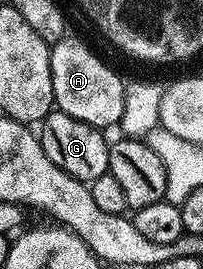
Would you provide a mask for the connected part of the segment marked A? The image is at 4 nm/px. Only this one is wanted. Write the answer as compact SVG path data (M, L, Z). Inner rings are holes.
M68 35L51 46L50 70L53 72L55 106L75 119L98 129L120 124L124 111L126 82L79 39Z

